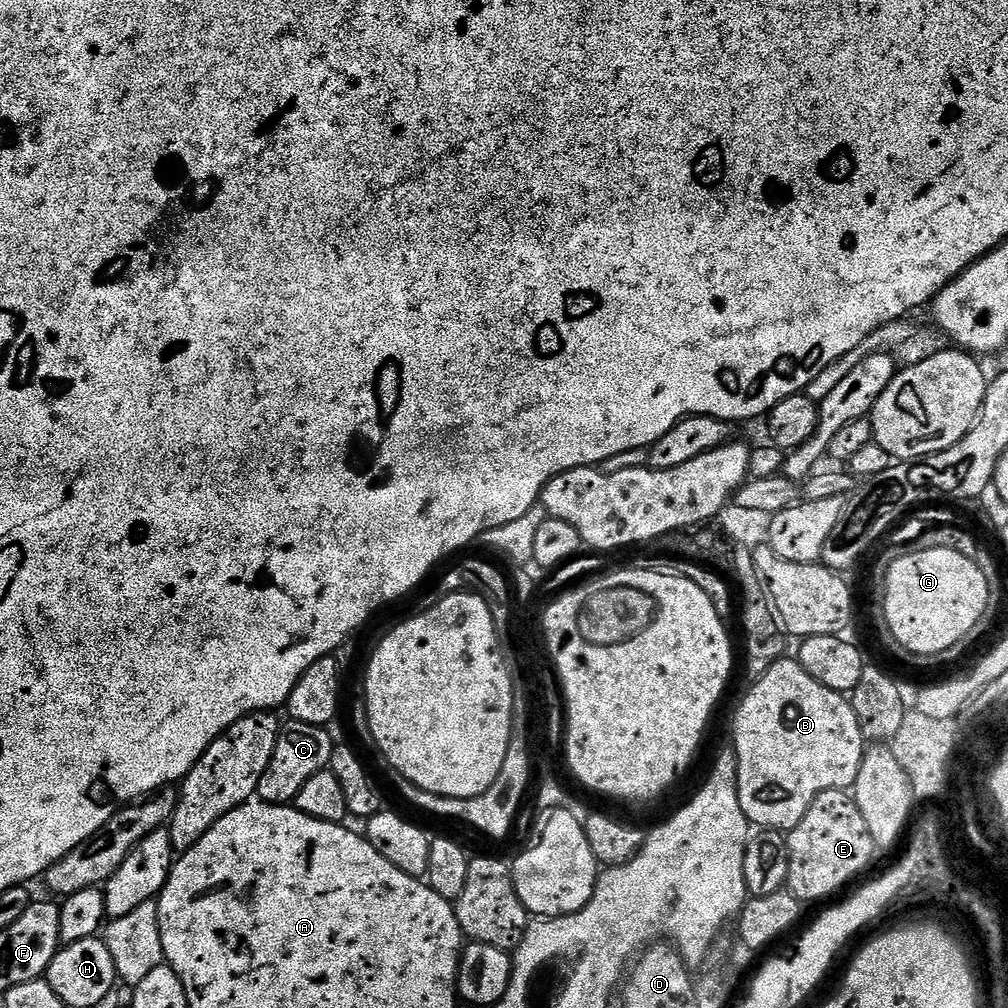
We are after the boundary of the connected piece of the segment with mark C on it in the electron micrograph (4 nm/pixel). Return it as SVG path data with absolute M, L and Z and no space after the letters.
M289 719L287 723L276 736L270 766L266 766L266 774L262 774L256 787L256 796L265 804L291 805L298 790L302 790L302 786L306 786L306 782L314 778L314 774L325 771L332 763L334 739L332 740L327 727L293 719Z

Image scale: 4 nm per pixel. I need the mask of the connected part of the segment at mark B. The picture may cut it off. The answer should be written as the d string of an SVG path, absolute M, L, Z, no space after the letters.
M785 658L774 662L764 677L751 687L732 724L731 743L736 750L738 798L749 825L787 834L798 826L798 822L802 822L810 802L814 802L822 790L848 790L855 785L866 741L858 726L851 699L845 693L822 686L822 682L814 682L814 678L802 670L799 659Z

